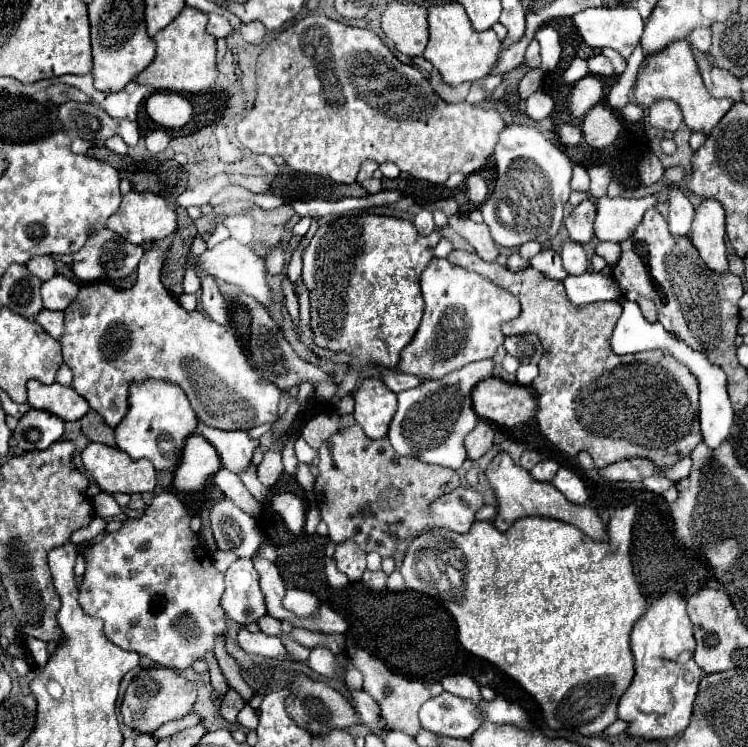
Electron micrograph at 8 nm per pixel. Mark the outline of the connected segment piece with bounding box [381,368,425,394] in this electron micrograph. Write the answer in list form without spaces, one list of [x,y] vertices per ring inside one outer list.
[[[381,368],[383,370],[383,378],[385,378],[385,384],[393,390],[393,392],[403,392],[403,390],[409,390],[409,388],[415,388],[419,384],[423,384],[425,380],[419,380],[417,376],[413,374],[395,374],[387,368]]]

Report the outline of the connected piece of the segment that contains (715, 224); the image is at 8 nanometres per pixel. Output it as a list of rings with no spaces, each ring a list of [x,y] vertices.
[[[703,200],[703,204],[695,210],[691,242],[709,270],[717,274],[729,272],[725,246],[725,212],[719,202]]]

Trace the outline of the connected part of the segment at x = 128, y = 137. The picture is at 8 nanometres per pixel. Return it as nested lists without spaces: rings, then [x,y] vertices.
[[[119,120],[119,132],[117,134],[127,142],[127,146],[135,146],[139,140],[137,124],[129,122],[129,120]]]

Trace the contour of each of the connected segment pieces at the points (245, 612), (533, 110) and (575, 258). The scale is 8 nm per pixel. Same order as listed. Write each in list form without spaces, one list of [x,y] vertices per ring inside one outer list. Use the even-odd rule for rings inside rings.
[[[239,558],[225,572],[225,594],[221,606],[227,616],[241,626],[257,622],[267,614],[265,598],[259,586],[259,572],[253,566],[251,558]]]
[[[541,90],[533,92],[527,100],[527,116],[531,120],[545,120],[545,118],[551,118],[551,112],[553,112],[553,100],[543,94]]]
[[[571,242],[563,244],[561,258],[563,258],[563,266],[565,266],[567,274],[579,276],[579,274],[585,274],[589,270],[589,258],[579,244],[571,244]]]

